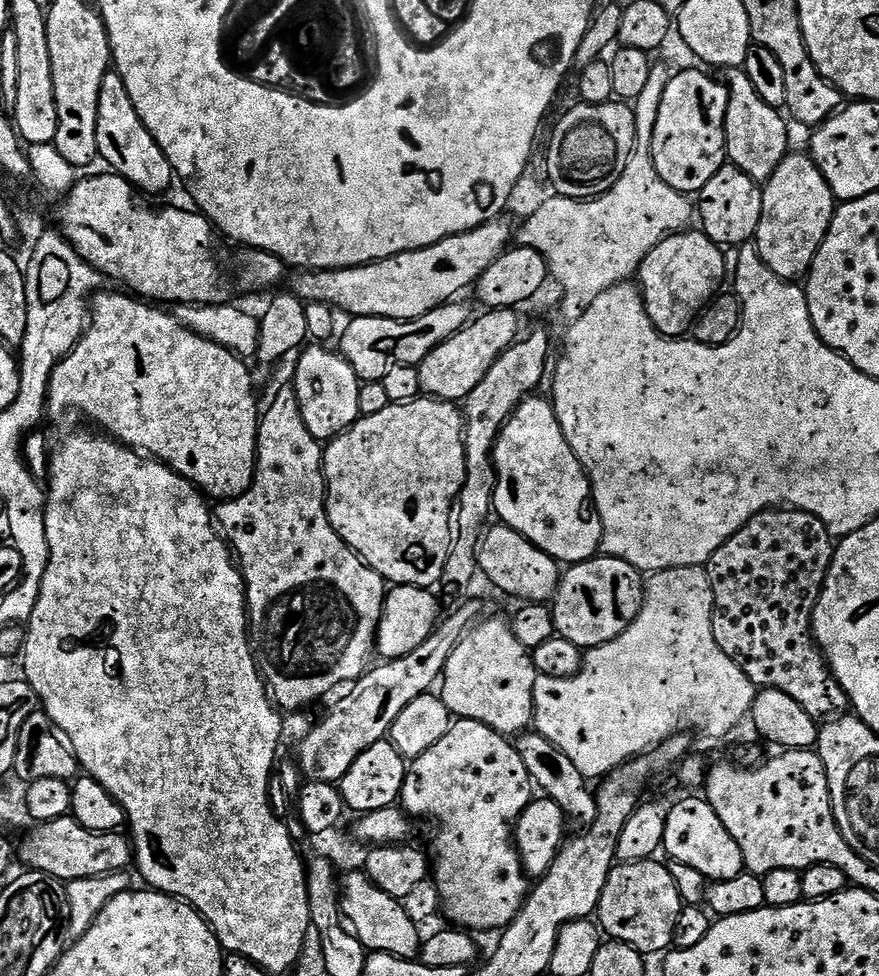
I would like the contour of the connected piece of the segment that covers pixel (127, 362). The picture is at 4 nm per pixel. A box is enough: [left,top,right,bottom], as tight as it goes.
[48,291,262,501]

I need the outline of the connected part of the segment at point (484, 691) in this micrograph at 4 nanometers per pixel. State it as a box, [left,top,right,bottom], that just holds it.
[438,619,538,738]

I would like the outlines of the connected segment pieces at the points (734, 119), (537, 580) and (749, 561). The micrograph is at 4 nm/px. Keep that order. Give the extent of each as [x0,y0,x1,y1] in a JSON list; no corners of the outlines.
[[724,70,790,182],[478,522,562,604],[706,508,845,714]]

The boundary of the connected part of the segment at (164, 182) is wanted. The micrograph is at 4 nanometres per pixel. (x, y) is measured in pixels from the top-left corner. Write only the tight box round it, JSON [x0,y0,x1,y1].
[98,70,174,196]

